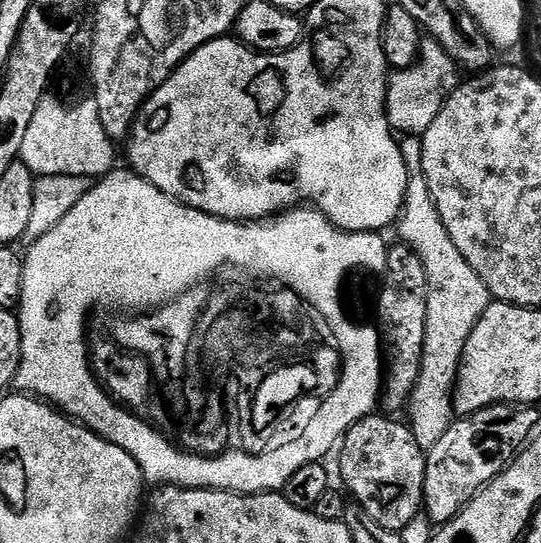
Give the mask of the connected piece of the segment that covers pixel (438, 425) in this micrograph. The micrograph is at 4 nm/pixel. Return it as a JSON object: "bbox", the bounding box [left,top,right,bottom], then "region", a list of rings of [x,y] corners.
{"bbox":[396,136,492,451],"region":[[[403,136],[400,144],[404,163],[408,167],[408,191],[402,215],[396,222],[396,230],[402,236],[399,237],[401,244],[420,255],[420,263],[424,263],[424,271],[428,275],[426,338],[420,379],[410,396],[408,424],[412,435],[416,435],[416,443],[420,443],[420,447],[428,451],[436,447],[436,443],[440,443],[444,431],[448,431],[451,421],[455,420],[454,385],[458,381],[462,352],[468,343],[468,335],[472,335],[492,298],[480,275],[476,275],[468,259],[460,255],[460,247],[452,243],[452,235],[448,235],[444,219],[440,219],[432,191],[428,191],[428,179],[424,179],[421,136]]]}

